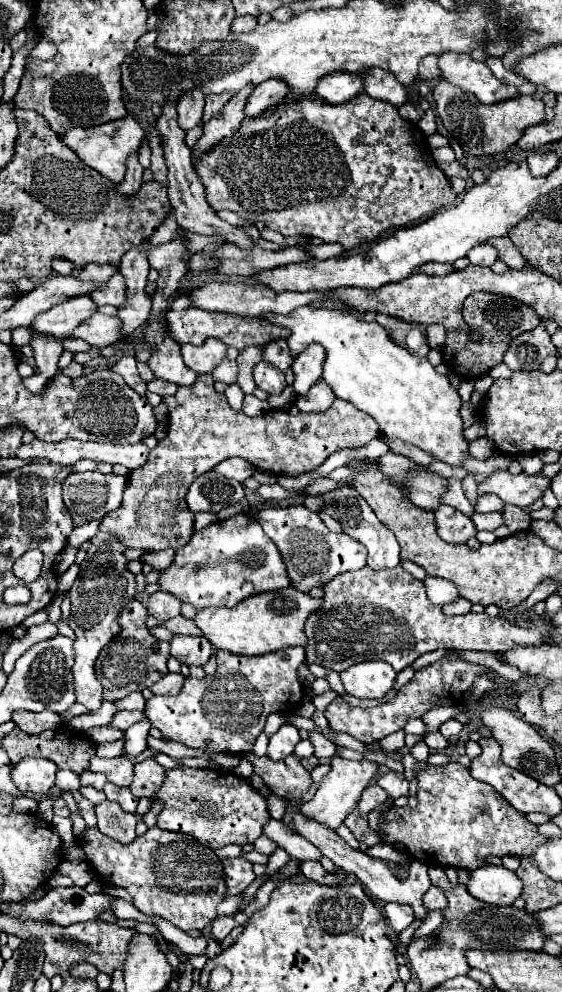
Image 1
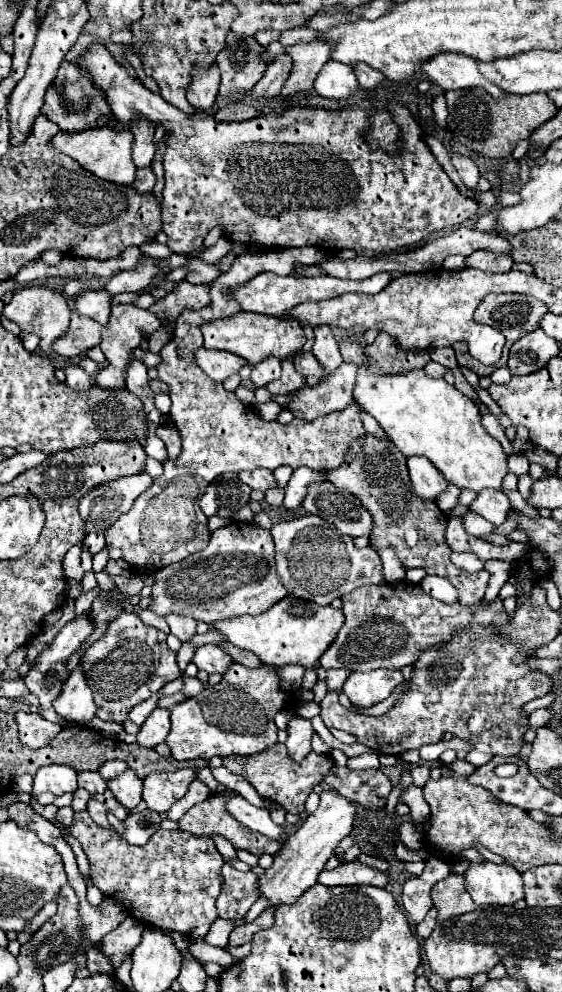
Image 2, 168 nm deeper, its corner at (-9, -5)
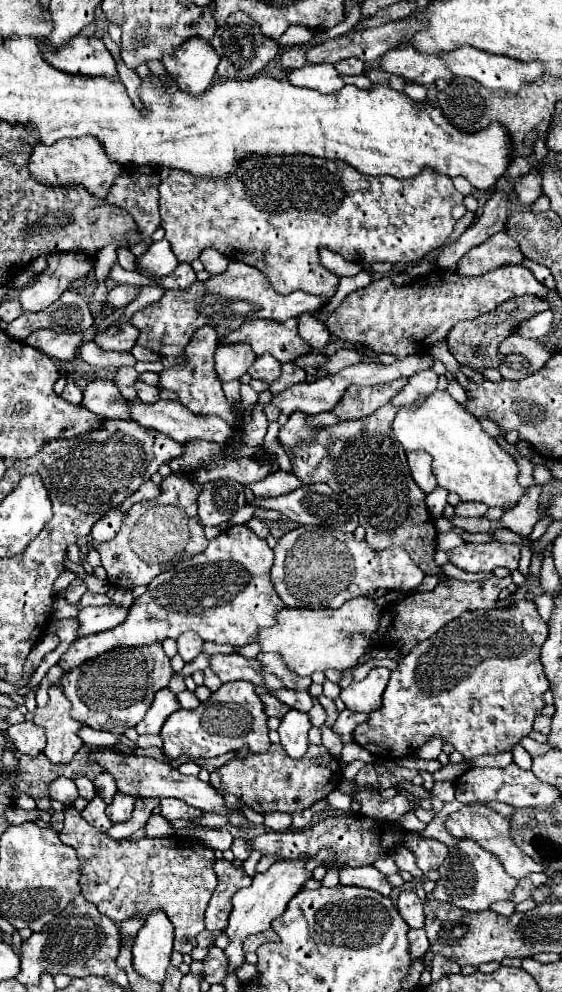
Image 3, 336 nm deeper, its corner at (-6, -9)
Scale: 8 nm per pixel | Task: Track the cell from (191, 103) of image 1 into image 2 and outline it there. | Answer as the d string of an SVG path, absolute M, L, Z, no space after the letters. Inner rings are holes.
M213 63L209 71L193 71L193 83L189 83L187 101L195 109L209 109L215 103L219 89L219 67Z

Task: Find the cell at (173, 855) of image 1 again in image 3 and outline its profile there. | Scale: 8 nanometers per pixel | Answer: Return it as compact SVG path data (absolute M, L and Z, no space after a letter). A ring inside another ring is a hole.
M66 807L64 815L60 841L76 849L82 871L82 895L114 923L134 919L136 915L146 919L152 911L164 911L176 929L174 949L190 953L196 947L196 935L204 931L204 911L218 883L214 873L214 851L196 841L178 837L114 841L90 825L76 807Z

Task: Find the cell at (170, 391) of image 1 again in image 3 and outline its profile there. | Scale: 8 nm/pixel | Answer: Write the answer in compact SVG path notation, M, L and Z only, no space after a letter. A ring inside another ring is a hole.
M138 381L136 383L136 391L138 391L138 397L142 399L142 403L156 403L160 397L158 397L158 389L156 387L150 387L150 385L146 385L146 383L142 383L142 381Z

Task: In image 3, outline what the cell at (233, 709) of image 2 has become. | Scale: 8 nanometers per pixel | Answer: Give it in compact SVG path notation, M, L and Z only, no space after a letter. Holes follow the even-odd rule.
M232 681L222 685L196 709L178 709L172 713L160 731L164 739L162 751L168 759L210 759L242 747L248 747L250 753L266 753L270 749L266 721L268 715L264 703L256 695L256 687L250 681Z

